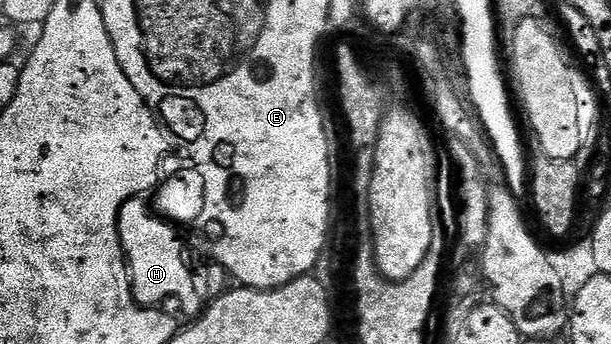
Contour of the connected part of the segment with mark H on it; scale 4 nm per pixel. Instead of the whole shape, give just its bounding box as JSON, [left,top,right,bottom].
[118,198,204,319]

